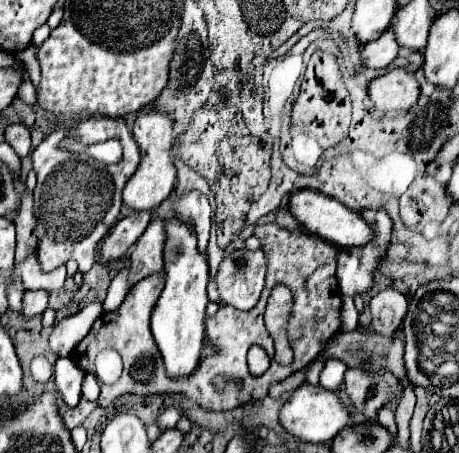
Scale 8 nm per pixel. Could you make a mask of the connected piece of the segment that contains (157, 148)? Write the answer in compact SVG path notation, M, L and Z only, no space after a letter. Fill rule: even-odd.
M141 110L133 124L133 136L141 148L141 164L133 174L131 182L123 190L123 202L131 210L151 210L159 206L165 198L169 198L169 194L175 190L177 170L173 166L173 154L171 154L175 142L173 120L157 110Z

